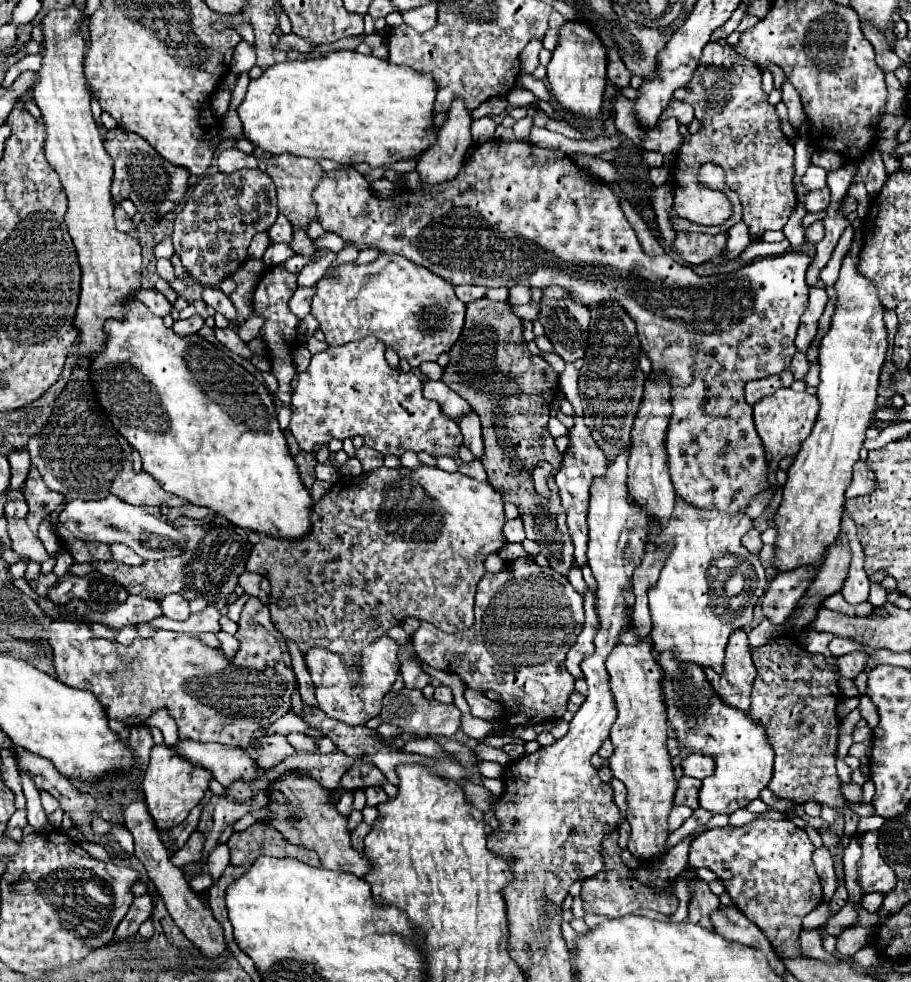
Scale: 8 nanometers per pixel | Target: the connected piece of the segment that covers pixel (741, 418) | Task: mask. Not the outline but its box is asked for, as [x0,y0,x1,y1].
[313,140,811,516]

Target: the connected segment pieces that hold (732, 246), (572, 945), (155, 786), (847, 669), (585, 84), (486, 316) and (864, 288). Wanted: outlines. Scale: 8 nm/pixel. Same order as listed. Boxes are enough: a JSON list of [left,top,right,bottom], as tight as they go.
[[725,222,751,260],[563,922,577,956],[143,744,213,828],[837,650,867,678],[547,20,607,118],[443,298,573,576],[771,240,887,572]]

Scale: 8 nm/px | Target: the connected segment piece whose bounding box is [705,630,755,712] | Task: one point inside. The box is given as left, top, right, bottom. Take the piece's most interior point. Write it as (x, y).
(734, 687)

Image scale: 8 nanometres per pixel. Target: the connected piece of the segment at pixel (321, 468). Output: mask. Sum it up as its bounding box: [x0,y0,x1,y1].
[315,464,339,482]

